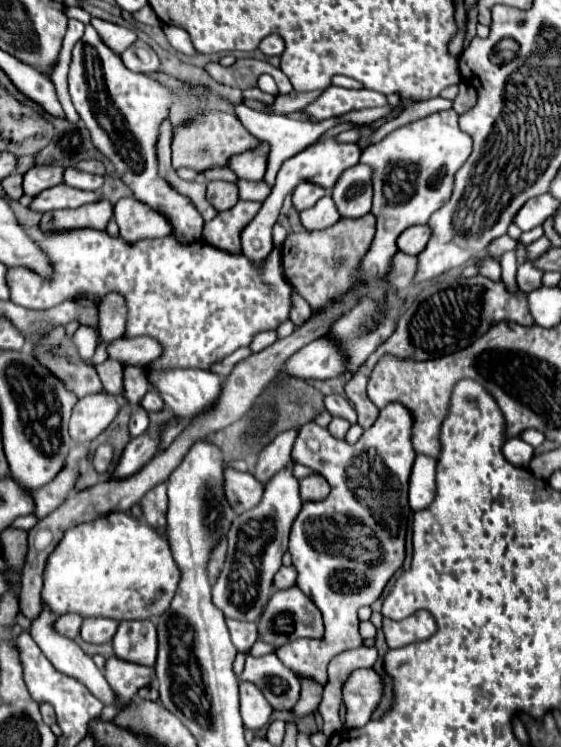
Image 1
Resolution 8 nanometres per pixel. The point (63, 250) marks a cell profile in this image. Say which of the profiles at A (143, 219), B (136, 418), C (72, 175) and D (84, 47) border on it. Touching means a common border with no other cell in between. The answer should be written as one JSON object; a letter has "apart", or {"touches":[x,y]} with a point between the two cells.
{"A":{"touches":[143,238]},"B":"apart","C":"apart","D":{"touches":[182,241]}}

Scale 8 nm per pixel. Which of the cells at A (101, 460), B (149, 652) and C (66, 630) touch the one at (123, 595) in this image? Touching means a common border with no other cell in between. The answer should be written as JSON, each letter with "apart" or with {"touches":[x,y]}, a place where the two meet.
{"A":"apart","B":{"touches":[136,619]},"C":{"touches":[70,613]}}

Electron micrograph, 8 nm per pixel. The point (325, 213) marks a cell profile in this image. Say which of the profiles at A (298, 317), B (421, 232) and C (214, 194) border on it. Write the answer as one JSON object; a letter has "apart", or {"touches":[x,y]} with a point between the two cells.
{"A":"apart","B":"apart","C":"apart"}

